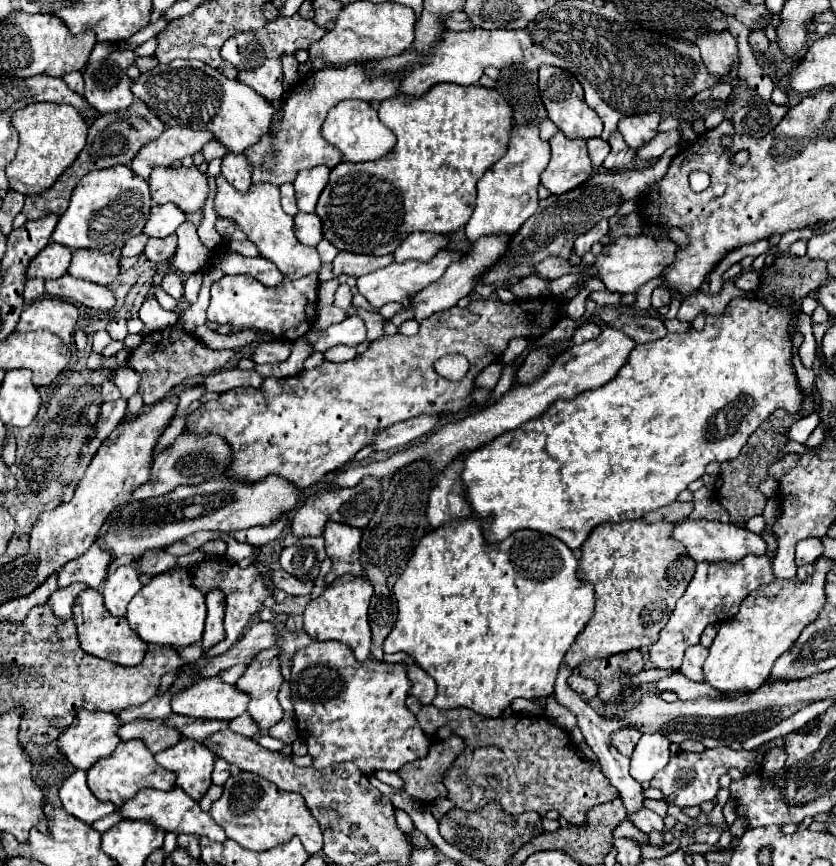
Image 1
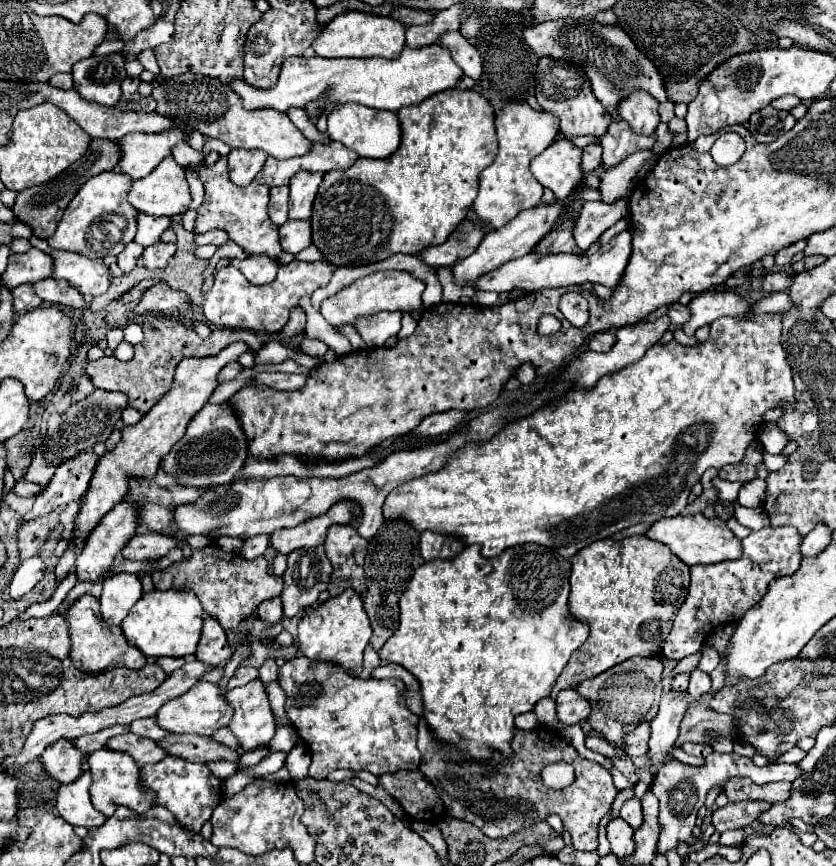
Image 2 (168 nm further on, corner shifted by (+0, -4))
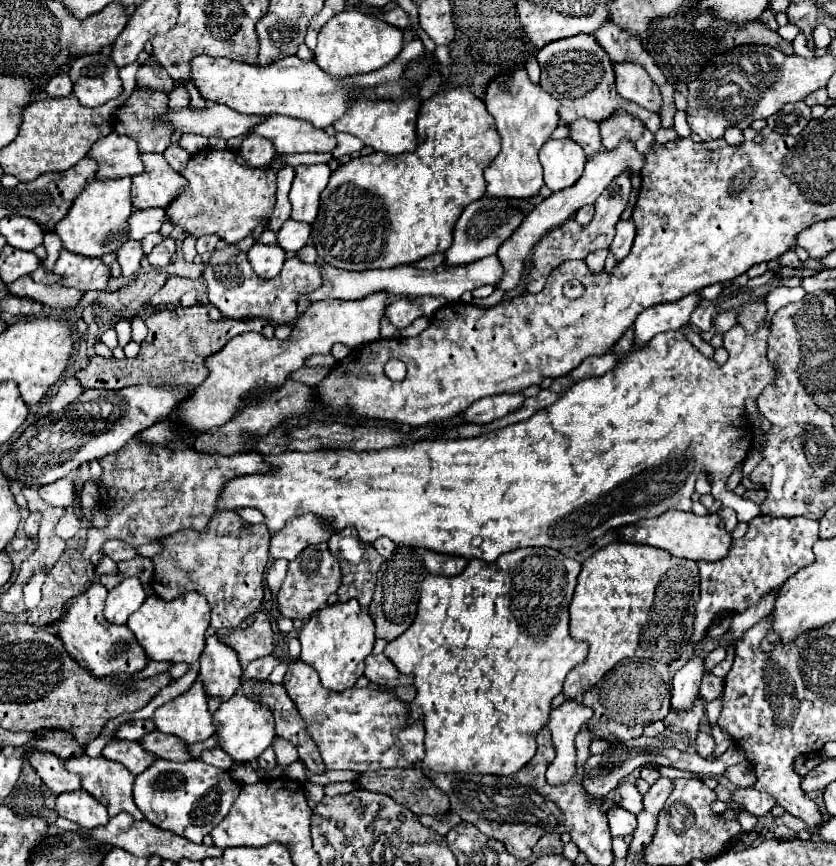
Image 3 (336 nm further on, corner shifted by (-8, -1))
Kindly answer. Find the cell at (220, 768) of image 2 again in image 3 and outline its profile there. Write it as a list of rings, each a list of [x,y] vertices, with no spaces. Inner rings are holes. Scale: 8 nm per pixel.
[[[218,747],[204,751],[200,759],[202,759],[204,763],[214,765],[214,767],[220,767],[220,769],[230,769],[230,767],[234,765],[234,759],[232,759],[226,751],[222,751],[222,749],[218,749]]]

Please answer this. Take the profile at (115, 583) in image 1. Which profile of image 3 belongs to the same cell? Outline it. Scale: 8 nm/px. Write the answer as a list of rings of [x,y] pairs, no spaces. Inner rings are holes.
[[[128,577],[108,593],[104,615],[110,623],[124,625],[126,619],[144,603],[144,599],[146,599],[146,593],[140,579]]]

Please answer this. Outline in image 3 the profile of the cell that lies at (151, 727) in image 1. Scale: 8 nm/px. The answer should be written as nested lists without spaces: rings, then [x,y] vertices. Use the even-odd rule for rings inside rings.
[[[112,739],[104,747],[102,755],[112,761],[120,761],[132,775],[140,775],[142,771],[146,771],[146,767],[150,767],[156,761],[152,753],[148,753],[140,745],[140,741],[126,741],[126,739]]]

